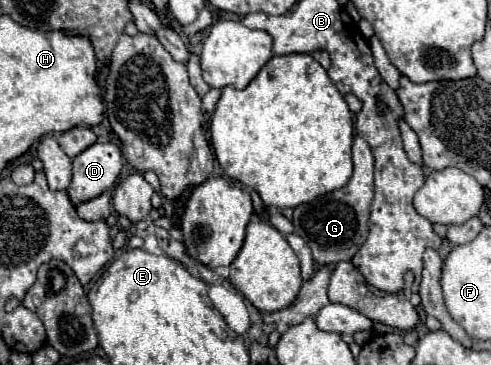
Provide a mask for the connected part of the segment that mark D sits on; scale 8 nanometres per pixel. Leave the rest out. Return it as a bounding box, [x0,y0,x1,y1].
[66,142,122,204]

